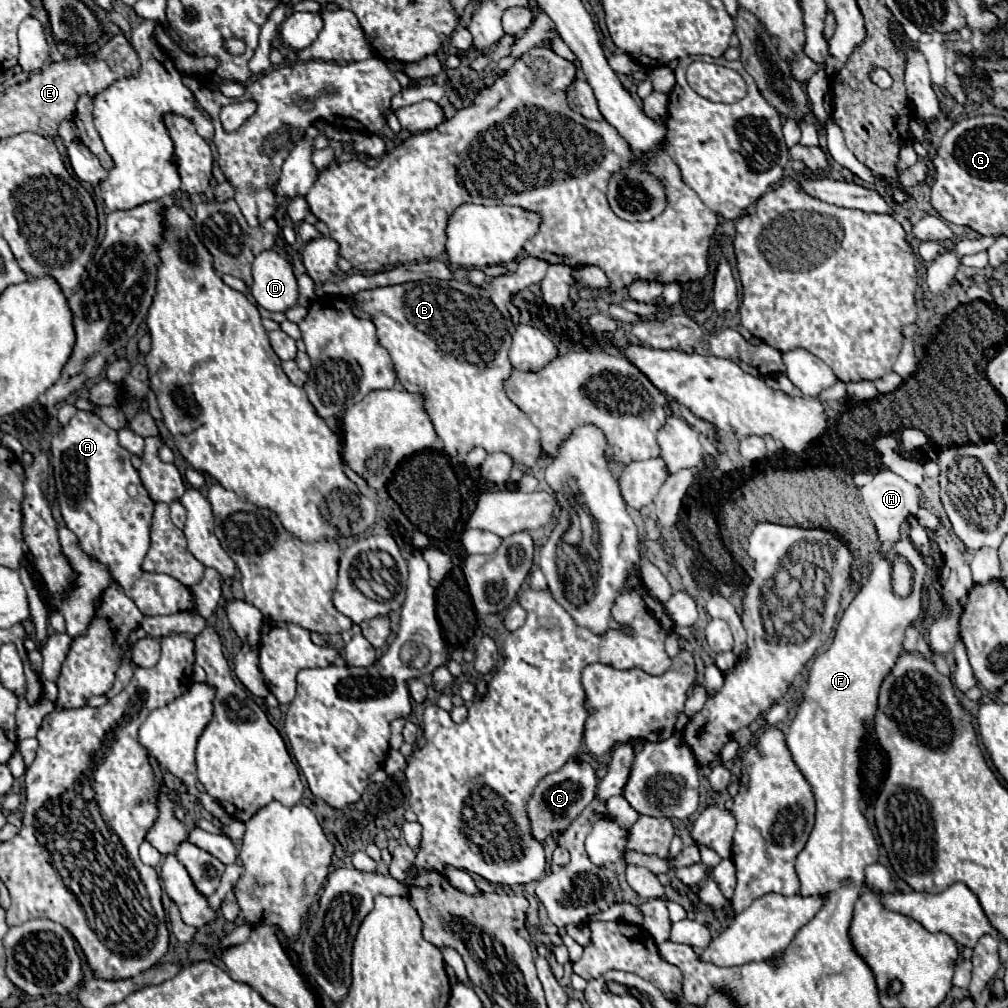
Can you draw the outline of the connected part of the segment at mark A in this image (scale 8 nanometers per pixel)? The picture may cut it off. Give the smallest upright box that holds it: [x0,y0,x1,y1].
[52,411,194,615]

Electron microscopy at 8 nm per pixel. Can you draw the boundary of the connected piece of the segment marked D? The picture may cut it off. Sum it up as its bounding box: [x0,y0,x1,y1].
[252,249,298,311]

